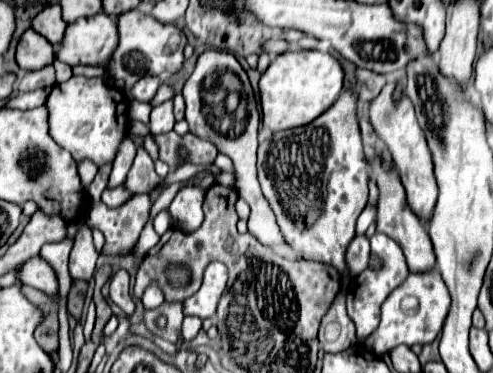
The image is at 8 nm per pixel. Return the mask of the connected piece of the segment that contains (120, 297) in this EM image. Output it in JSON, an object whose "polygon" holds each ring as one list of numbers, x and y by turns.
{"polygon":[[120,270,110,280,110,299,126,313,126,315,132,315,136,305,134,301,130,299,128,295,128,289,130,286,130,275,125,270]]}

